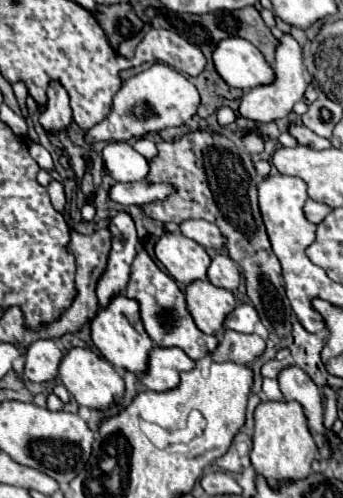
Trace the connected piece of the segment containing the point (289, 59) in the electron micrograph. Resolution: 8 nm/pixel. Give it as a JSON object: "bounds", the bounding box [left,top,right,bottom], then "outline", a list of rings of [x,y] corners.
{"bounds":[239,35,307,123],"outline":[[[283,35],[277,43],[275,49],[275,63],[273,63],[273,71],[275,71],[275,79],[269,85],[259,85],[255,89],[249,89],[239,105],[239,115],[251,119],[251,121],[259,121],[259,123],[269,123],[275,121],[279,117],[287,117],[293,109],[293,105],[297,101],[303,99],[307,83],[305,83],[305,67],[303,67],[303,49],[301,45],[291,37],[291,35]]]}

